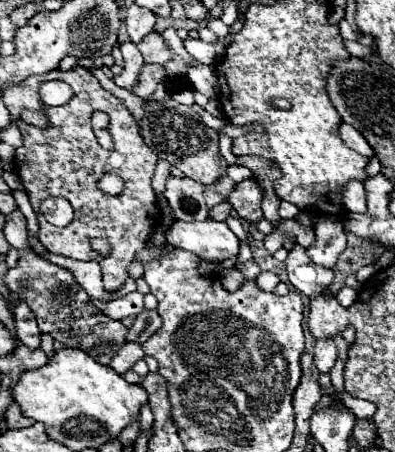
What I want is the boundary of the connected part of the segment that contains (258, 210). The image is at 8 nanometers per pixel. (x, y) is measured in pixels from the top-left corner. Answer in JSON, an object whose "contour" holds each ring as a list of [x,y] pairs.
{"contour":[[[254,179],[236,183],[234,193],[230,193],[226,201],[232,205],[232,209],[236,209],[240,219],[246,219],[250,223],[258,223],[262,219],[262,193]]]}

